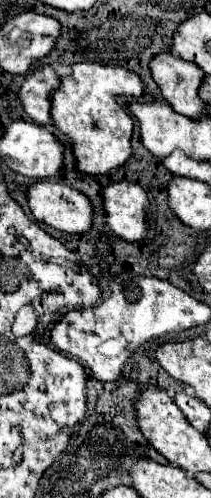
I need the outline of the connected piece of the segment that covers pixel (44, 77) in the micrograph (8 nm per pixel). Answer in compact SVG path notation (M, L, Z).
M39 65L27 75L25 83L19 89L19 97L23 101L27 115L35 123L51 123L51 97L59 87L61 79L51 65Z

